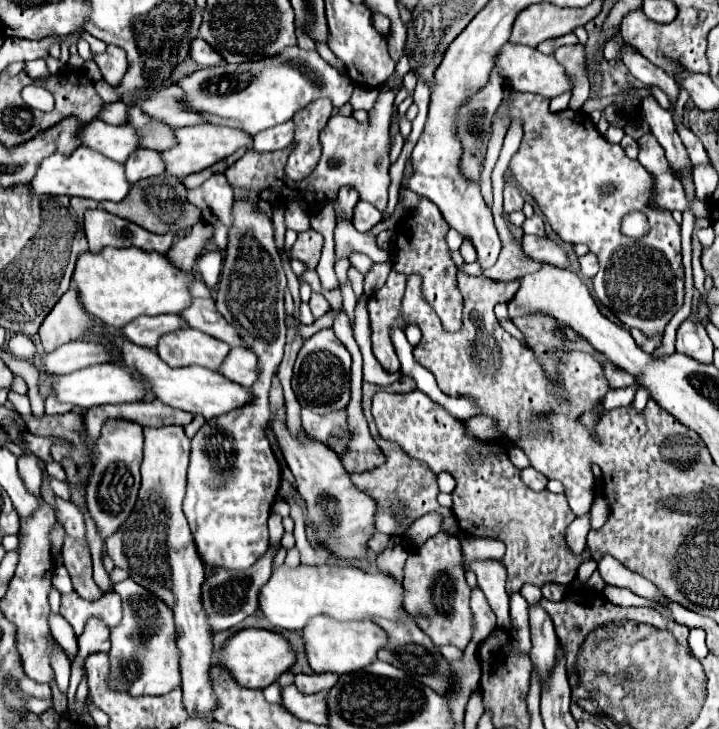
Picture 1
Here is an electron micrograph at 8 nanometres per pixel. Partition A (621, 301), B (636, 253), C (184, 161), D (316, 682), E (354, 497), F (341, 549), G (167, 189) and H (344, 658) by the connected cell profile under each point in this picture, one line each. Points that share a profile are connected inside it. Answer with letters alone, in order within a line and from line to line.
A B
C
D
E F
G
H

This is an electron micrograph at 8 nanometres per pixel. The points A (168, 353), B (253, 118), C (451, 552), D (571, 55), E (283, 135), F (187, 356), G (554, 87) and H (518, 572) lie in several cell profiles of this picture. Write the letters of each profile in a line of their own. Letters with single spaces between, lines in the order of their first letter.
A F
B
C
D
E
G
H

